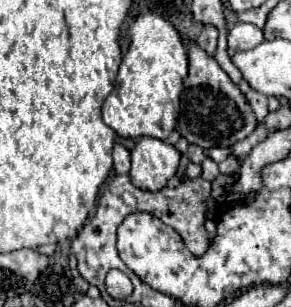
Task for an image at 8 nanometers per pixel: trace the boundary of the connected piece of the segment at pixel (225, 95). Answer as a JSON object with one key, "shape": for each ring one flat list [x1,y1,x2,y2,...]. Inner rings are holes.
{"shape":[[195,41,187,43,187,53,189,53,189,75,181,95,181,111,177,123,179,133,189,143,195,143,203,149,215,145,231,147,237,141,243,141,257,127,257,121,241,89,233,85,233,81,219,67,219,63,207,51,203,51]]}

